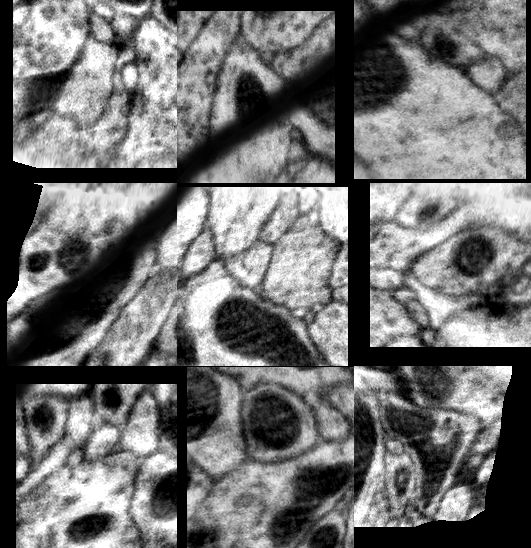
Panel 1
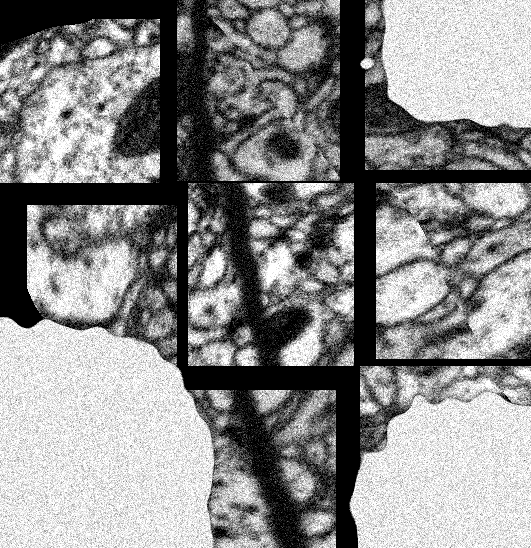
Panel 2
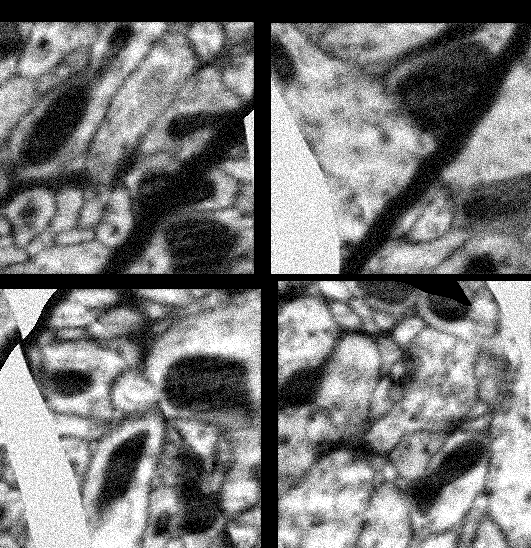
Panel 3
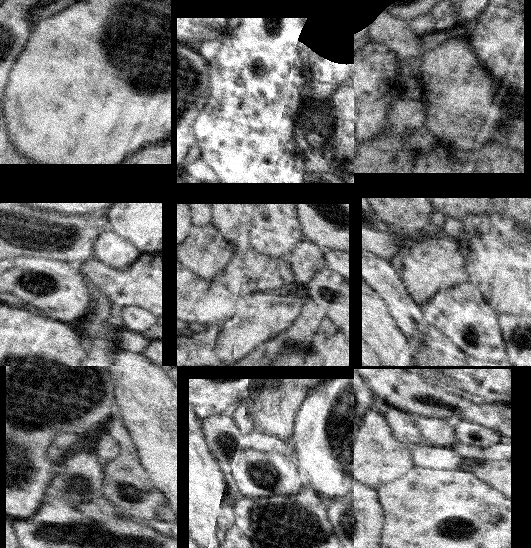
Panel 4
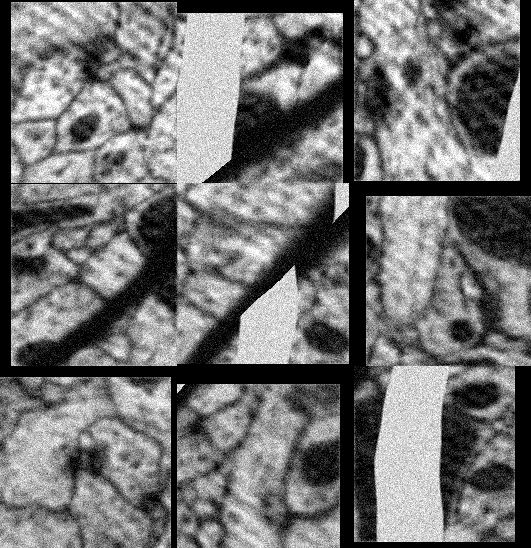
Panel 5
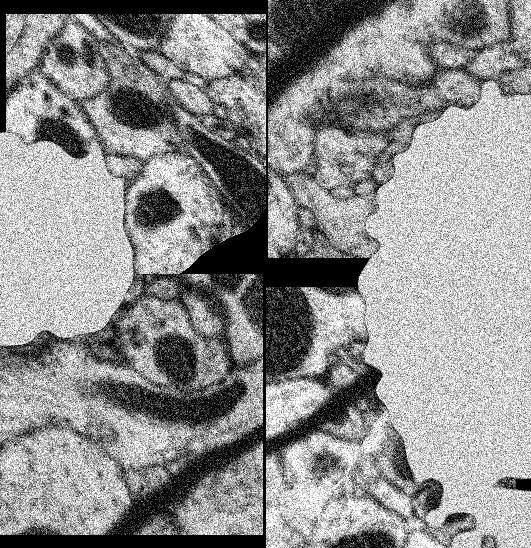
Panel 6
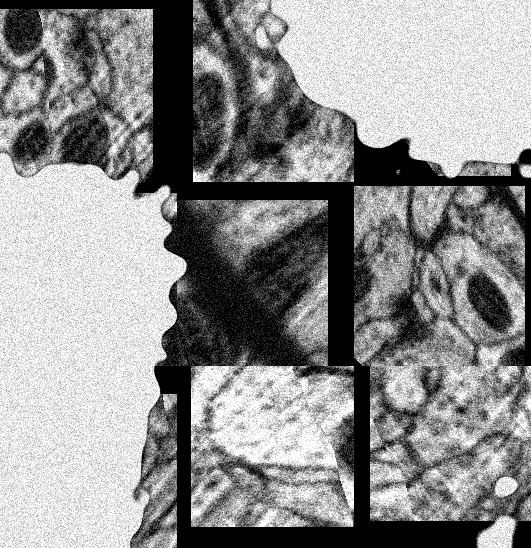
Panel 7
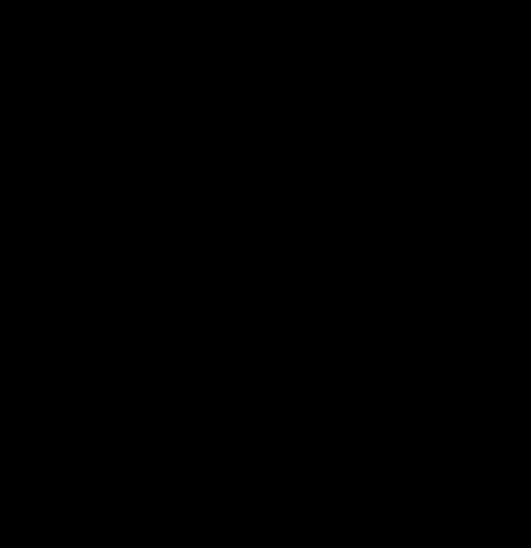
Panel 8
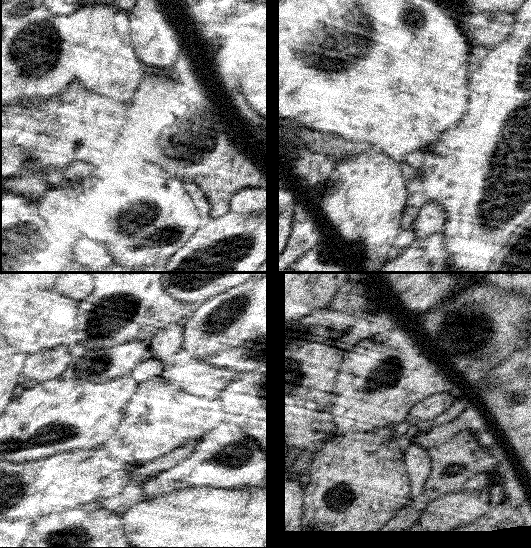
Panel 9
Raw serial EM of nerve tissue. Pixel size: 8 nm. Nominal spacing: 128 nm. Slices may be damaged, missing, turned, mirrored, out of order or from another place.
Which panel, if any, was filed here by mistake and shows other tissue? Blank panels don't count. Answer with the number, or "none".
2

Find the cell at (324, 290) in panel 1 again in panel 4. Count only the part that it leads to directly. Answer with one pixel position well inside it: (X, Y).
(202, 250)

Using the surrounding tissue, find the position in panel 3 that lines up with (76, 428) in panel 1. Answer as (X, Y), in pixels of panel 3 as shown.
(61, 221)

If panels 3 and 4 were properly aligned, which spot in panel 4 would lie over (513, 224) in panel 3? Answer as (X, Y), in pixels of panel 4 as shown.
(24, 252)

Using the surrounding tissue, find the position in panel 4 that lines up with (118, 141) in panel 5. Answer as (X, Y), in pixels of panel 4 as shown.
(422, 329)

